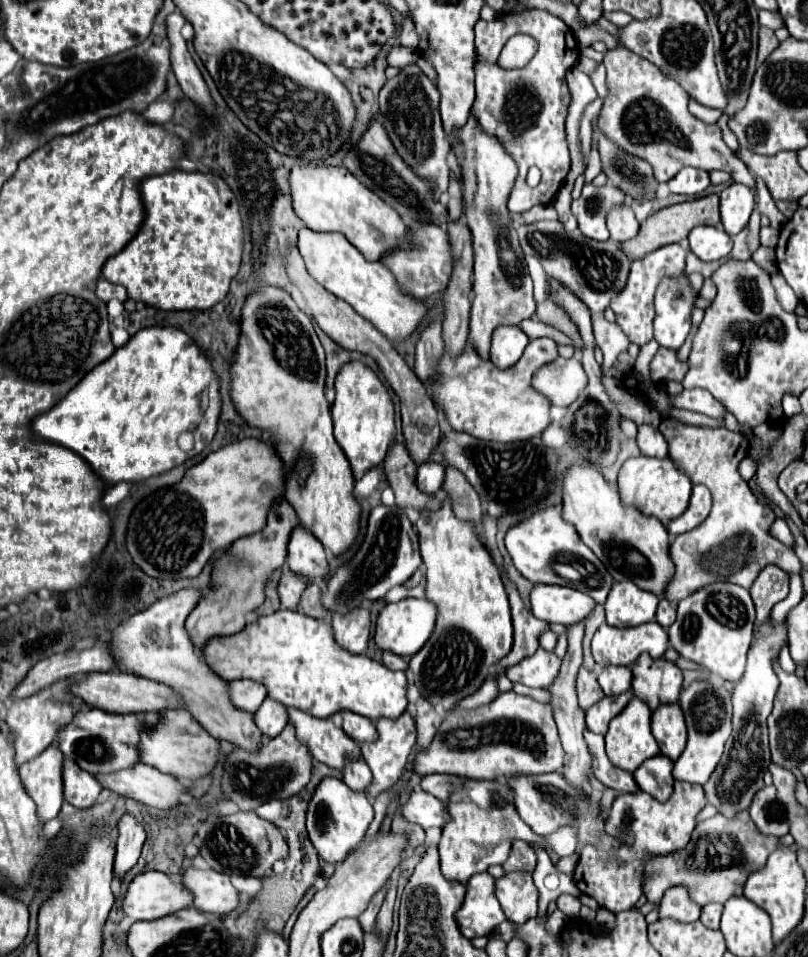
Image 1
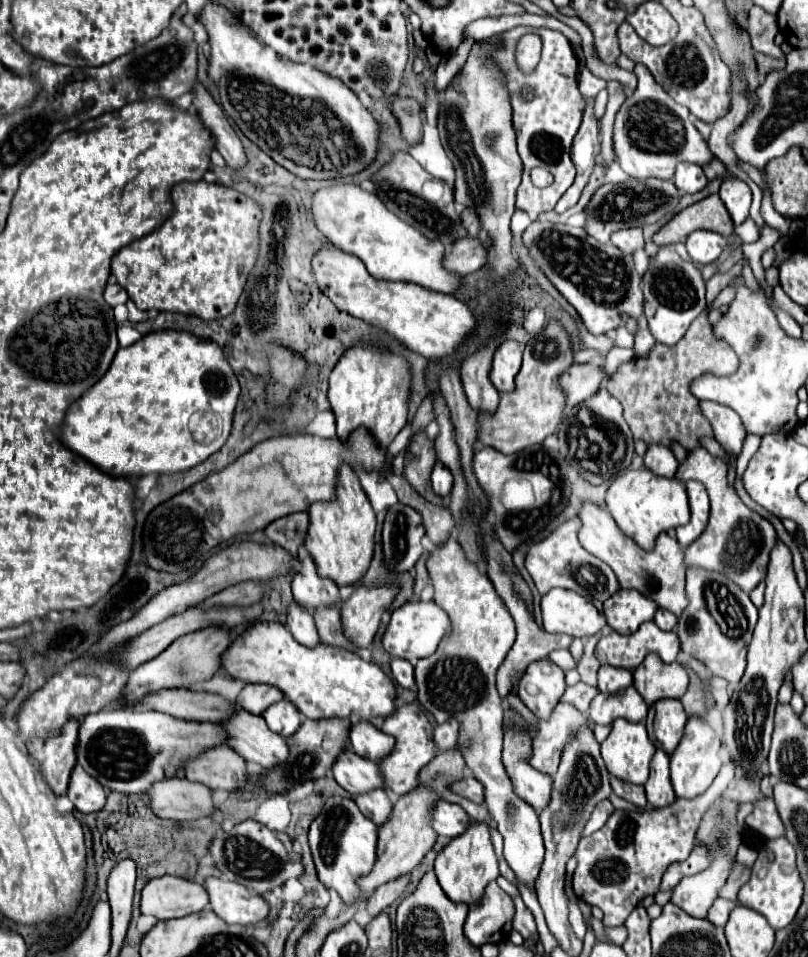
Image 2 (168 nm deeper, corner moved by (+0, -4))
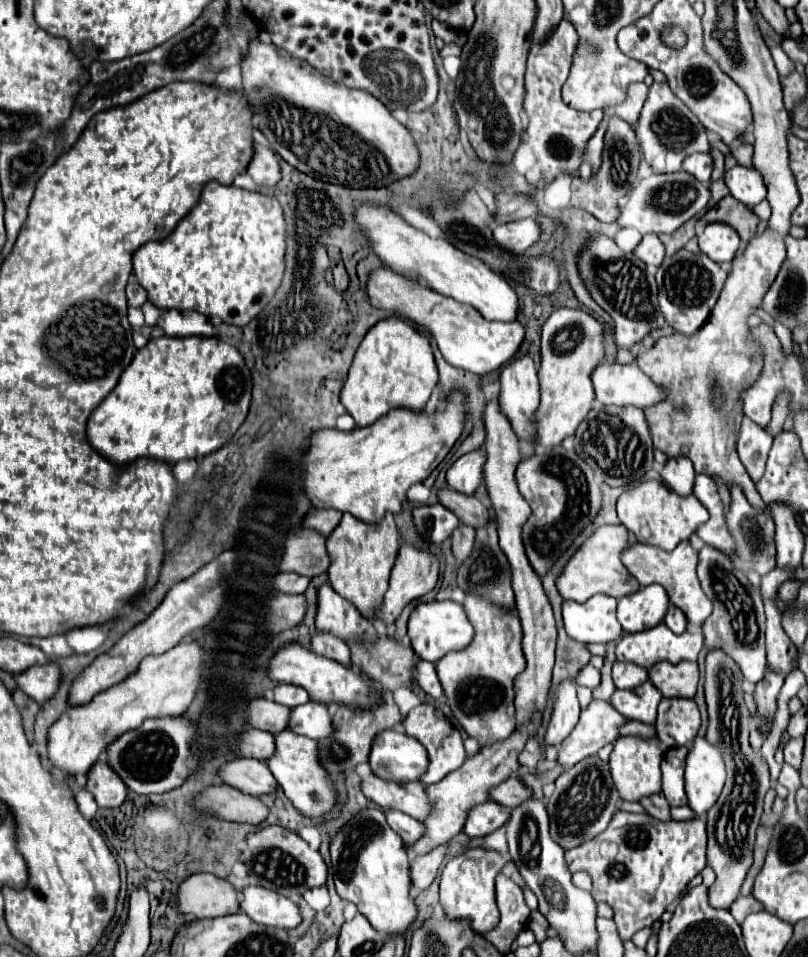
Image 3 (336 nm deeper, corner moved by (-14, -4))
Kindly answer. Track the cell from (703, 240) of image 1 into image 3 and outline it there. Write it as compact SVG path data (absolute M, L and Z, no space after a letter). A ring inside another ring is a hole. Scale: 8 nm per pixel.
M709 223L699 235L699 249L715 263L733 261L739 249L739 235L725 223Z

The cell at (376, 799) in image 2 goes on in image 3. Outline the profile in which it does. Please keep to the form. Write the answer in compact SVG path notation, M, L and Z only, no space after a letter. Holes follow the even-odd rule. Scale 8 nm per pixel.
M385 809L385 817L389 827L401 835L401 839L409 845L413 841L417 841L423 835L423 823L413 819L411 815L397 811L397 809Z

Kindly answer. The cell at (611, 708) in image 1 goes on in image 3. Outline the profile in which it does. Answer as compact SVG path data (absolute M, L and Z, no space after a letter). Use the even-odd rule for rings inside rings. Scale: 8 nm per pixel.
M651 681L631 689L631 691L615 691L611 697L611 705L627 719L635 719L647 725L655 723L657 705L661 701L661 693L653 687Z

